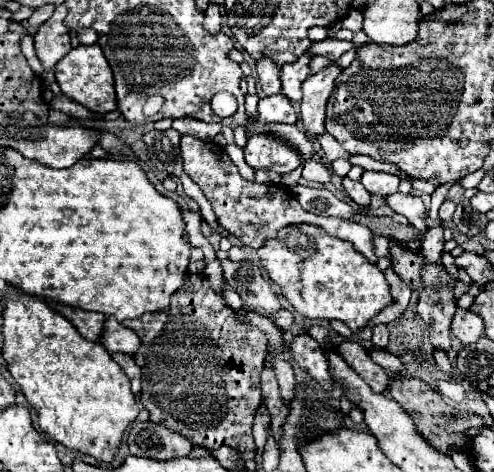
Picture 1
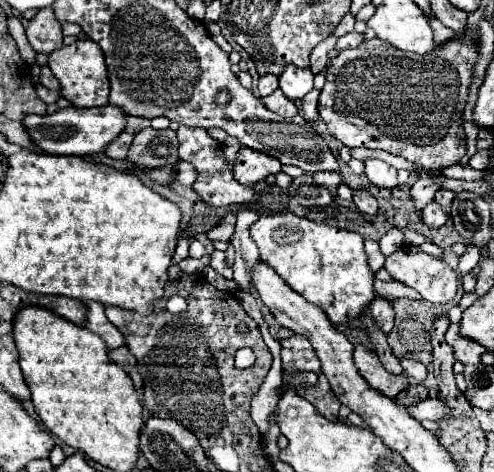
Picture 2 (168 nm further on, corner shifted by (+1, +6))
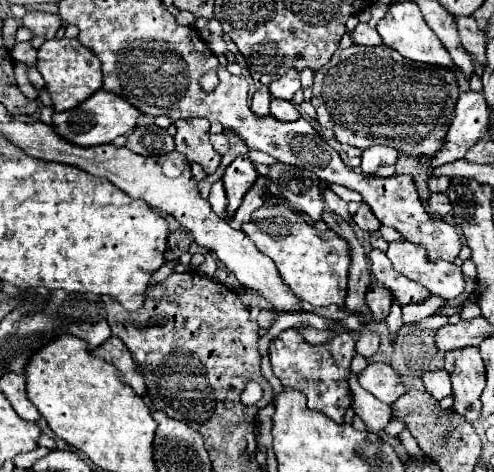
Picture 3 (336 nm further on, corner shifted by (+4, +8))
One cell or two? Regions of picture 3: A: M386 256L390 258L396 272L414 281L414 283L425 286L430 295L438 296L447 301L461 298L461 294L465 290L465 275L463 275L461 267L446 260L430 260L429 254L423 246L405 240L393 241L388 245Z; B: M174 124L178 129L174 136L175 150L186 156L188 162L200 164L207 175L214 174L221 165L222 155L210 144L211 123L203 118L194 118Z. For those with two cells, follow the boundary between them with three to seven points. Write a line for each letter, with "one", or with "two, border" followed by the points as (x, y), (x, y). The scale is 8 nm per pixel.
A: one
B: one

